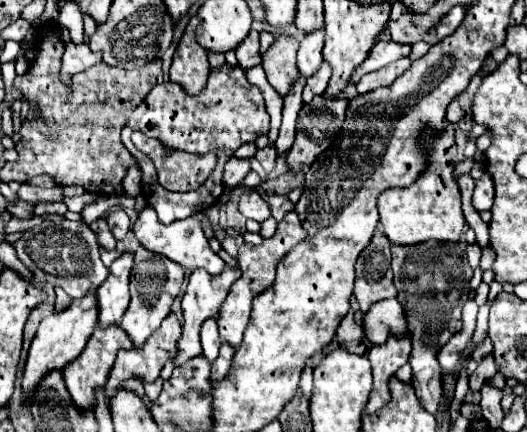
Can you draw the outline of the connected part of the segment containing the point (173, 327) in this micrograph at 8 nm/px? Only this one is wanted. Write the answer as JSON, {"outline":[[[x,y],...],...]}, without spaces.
{"outline":[[[171,311],[163,319],[159,331],[155,331],[155,335],[151,335],[151,339],[147,339],[143,347],[119,351],[117,361],[109,373],[109,381],[105,385],[107,399],[111,399],[111,395],[121,387],[123,379],[129,379],[133,375],[139,375],[145,381],[155,381],[165,361],[175,357],[179,335],[181,335],[181,323],[177,315]]]}

